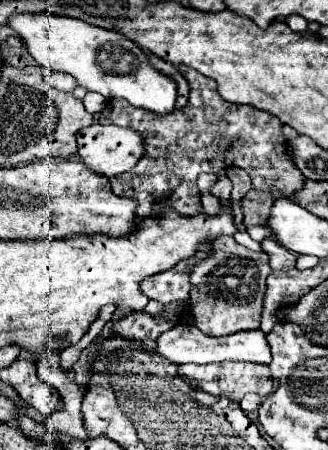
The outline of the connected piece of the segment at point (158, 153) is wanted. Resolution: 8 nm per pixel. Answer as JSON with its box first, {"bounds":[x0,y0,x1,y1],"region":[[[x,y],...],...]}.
{"bounds":[100,65,304,219],"region":[[[178,65],[178,71],[190,85],[188,105],[182,111],[174,109],[164,117],[146,113],[144,117],[144,109],[136,109],[126,100],[112,99],[107,101],[106,109],[100,113],[100,123],[132,127],[144,135],[146,157],[140,159],[142,163],[110,179],[116,195],[138,201],[140,219],[160,217],[160,213],[152,213],[152,201],[164,201],[170,209],[184,217],[202,213],[196,177],[202,171],[214,173],[232,165],[244,169],[252,179],[252,187],[258,191],[280,191],[292,197],[304,187],[304,177],[294,167],[286,151],[288,141],[282,135],[282,123],[274,115],[250,105],[224,101],[216,91],[216,83],[190,67]]]}

